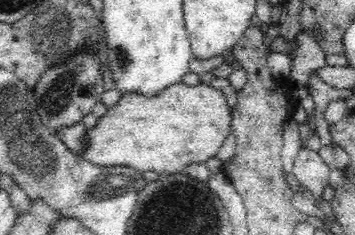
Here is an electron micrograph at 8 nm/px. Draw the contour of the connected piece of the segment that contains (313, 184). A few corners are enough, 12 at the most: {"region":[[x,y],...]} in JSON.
{"region":[[300,148],[293,174],[316,198],[328,187],[329,164]]}

